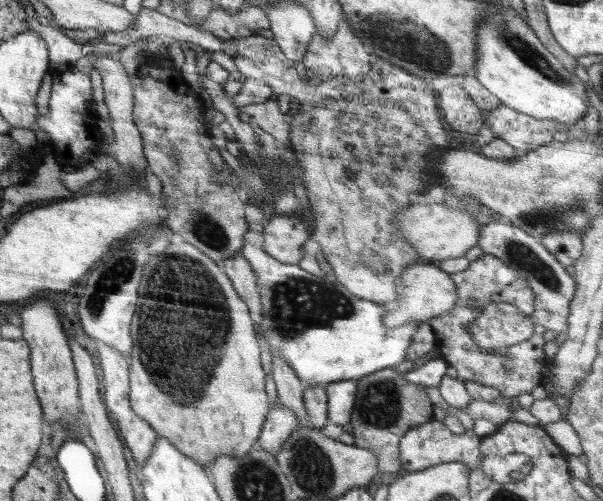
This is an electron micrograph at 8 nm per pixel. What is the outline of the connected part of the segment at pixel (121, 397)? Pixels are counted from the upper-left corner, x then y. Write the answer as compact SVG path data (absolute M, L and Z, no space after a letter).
M97 342L96 347L99 351L99 361L103 370L103 379L105 380L104 398L108 404L109 413L112 413L113 419L117 421L120 428L121 437L124 438L125 445L129 446L133 459L137 461L137 465L142 465L152 455L152 449L157 442L158 433L145 421L143 417L132 409L131 406L131 381L129 381L129 363L121 357L119 351L115 351L113 347Z

